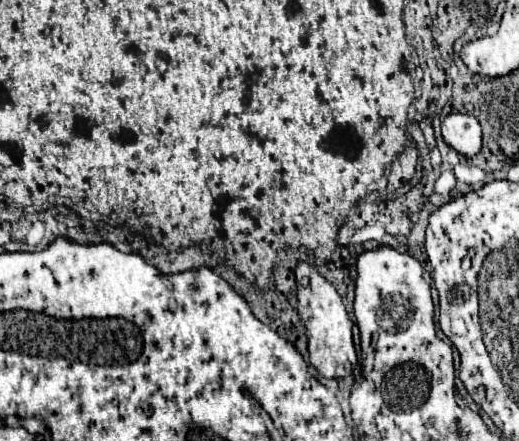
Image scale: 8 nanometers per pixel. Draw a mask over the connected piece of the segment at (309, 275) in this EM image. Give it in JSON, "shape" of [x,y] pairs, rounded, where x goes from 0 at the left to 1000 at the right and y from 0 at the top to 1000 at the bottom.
{"shape":[[[580,594],[568,612],[572,626],[572,703],[580,712],[580,730],[588,739],[588,757],[595,771],[595,812],[599,825],[626,857],[665,857],[688,830],[688,803],[676,766],[680,730],[661,694],[661,676],[645,658],[638,639],[630,639],[603,599]]]}

